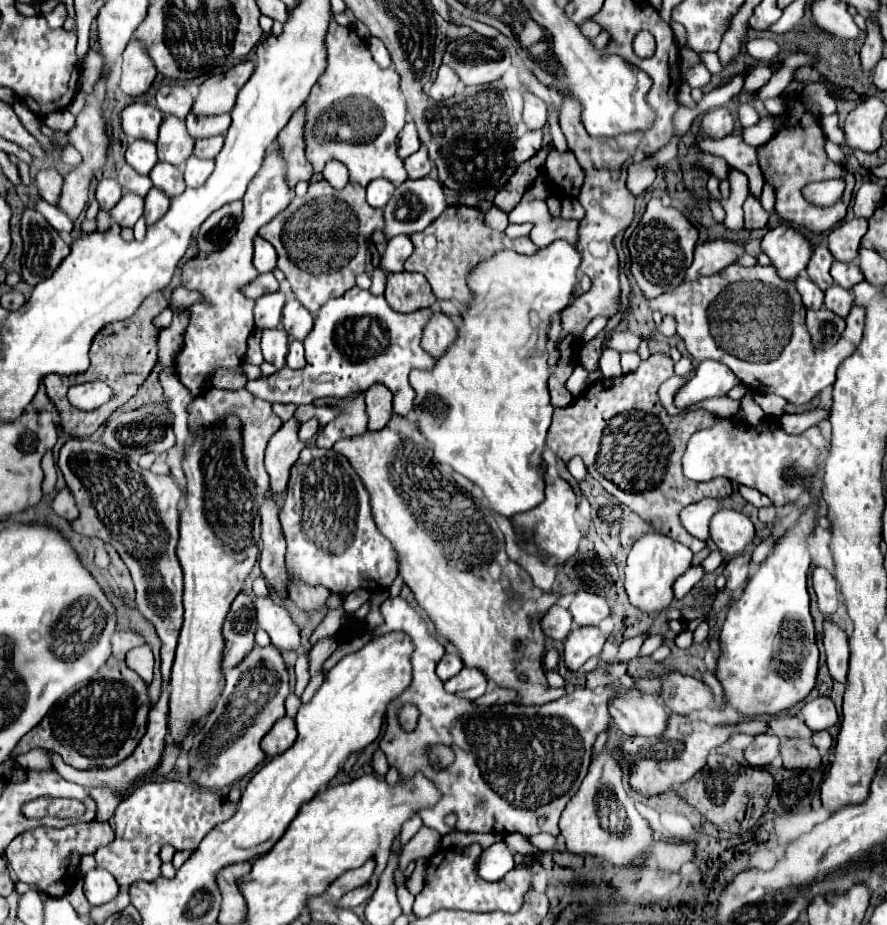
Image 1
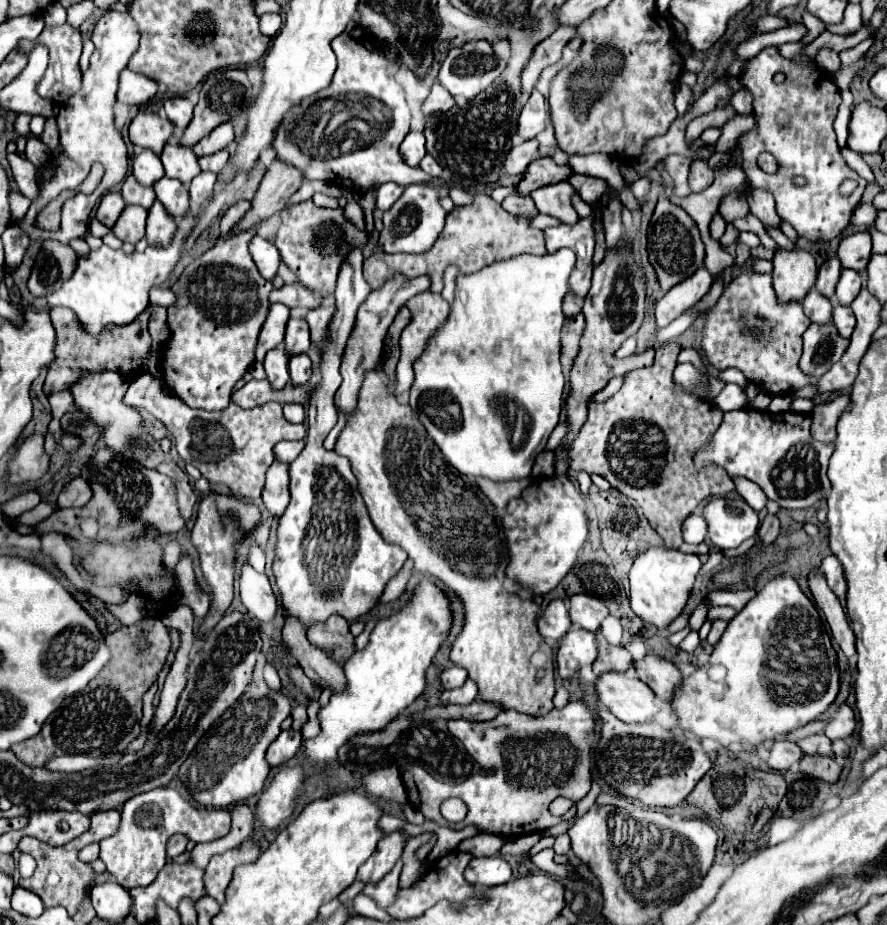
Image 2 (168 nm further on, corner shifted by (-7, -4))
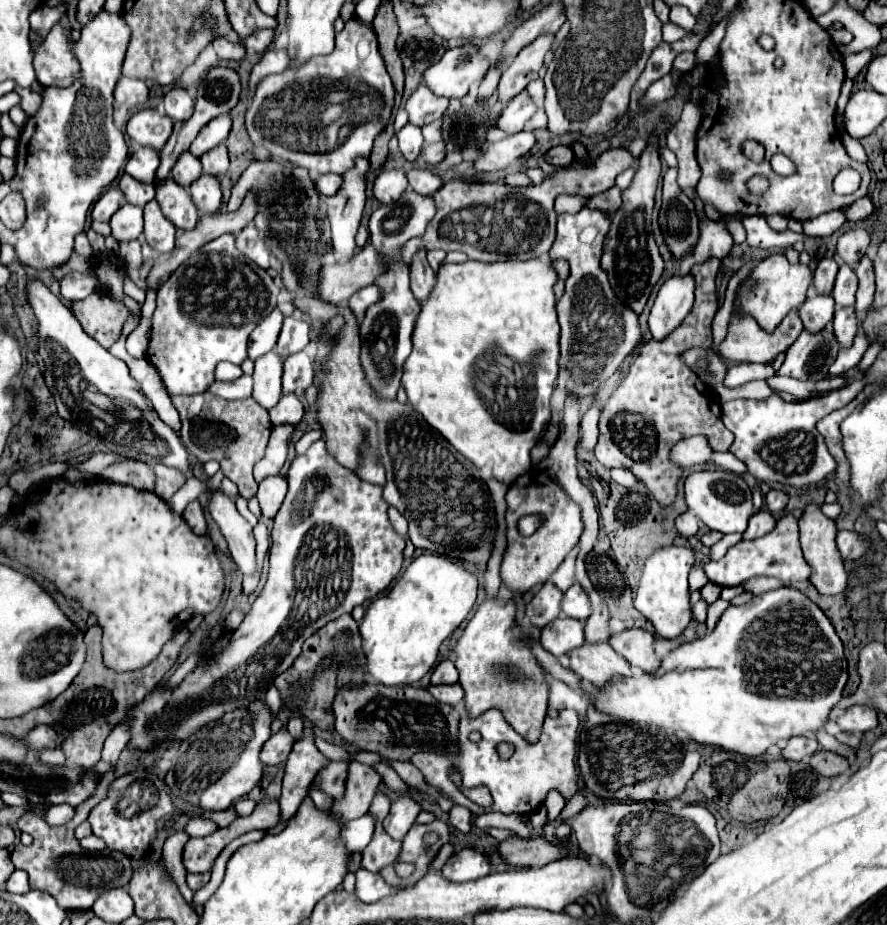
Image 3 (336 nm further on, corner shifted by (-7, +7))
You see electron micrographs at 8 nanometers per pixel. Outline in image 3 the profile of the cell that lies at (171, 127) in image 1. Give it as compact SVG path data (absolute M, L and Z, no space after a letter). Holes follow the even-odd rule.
M182 153L182 157L178 159L178 163L174 165L172 169L172 179L178 183L178 185L184 185L184 187L190 187L198 177L202 175L202 165L200 161L192 155L192 153Z

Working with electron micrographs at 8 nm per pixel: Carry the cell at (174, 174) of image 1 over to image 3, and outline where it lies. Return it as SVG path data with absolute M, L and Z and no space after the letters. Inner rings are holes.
M166 179L156 185L156 201L168 221L178 229L192 229L198 223L198 211L192 203L188 189L176 185L172 179Z

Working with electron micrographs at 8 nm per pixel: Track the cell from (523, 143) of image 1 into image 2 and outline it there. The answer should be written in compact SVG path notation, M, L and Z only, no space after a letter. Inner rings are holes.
M536 138L526 140L526 142L514 146L508 152L508 156L504 160L504 170L508 174L524 174L526 168L528 168L528 164L532 160L536 160L538 156L540 156L540 152L538 152L538 140Z

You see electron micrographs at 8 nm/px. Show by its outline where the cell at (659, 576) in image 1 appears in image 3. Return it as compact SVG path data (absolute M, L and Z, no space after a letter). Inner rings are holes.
M670 545L654 551L644 565L644 573L640 585L636 589L634 607L654 625L656 635L664 639L676 639L690 621L694 621L694 613L690 607L690 591L688 591L688 573L694 563L692 549Z

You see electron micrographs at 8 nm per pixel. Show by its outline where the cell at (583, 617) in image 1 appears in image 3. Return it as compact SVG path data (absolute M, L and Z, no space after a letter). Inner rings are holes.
M576 583L572 585L564 597L562 597L562 603L560 603L560 609L564 615L568 617L576 617L578 621L586 621L586 617L592 613L590 609L590 599L588 595L584 593L584 589Z

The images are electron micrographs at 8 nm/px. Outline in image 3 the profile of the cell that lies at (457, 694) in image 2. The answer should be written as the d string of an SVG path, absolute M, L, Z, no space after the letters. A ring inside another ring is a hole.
M458 683L454 685L428 685L428 691L438 699L438 701L444 701L446 705L460 705L462 697L464 697L464 691Z

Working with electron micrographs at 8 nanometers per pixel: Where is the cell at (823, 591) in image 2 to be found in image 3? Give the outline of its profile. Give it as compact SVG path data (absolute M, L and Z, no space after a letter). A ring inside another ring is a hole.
M808 505L800 517L800 543L802 543L802 551L804 551L804 559L810 563L812 567L812 577L810 583L822 593L822 595L840 595L846 589L846 569L844 569L844 561L840 557L840 551L836 547L836 521L826 517L818 505Z

